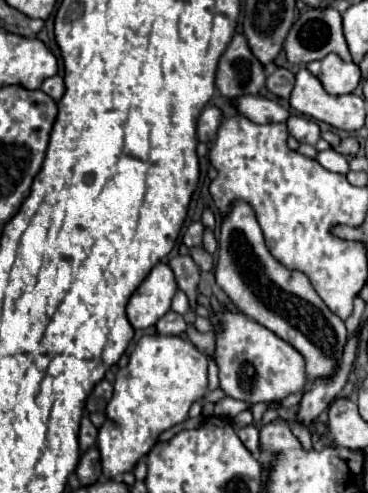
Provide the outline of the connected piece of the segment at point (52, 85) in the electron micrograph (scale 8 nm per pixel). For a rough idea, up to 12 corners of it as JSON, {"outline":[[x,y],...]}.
{"outline":[[49,77],[41,91],[59,101],[65,93],[63,79]]}

